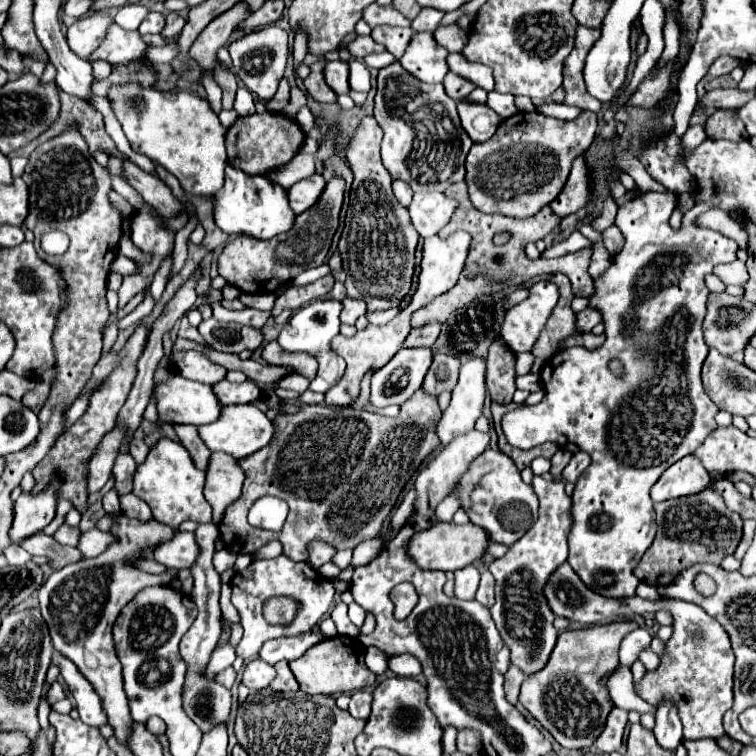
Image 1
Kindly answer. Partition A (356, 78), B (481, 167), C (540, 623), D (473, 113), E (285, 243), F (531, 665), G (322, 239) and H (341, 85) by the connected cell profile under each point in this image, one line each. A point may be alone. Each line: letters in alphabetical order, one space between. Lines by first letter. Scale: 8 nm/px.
A
B
C F
D
E G
H

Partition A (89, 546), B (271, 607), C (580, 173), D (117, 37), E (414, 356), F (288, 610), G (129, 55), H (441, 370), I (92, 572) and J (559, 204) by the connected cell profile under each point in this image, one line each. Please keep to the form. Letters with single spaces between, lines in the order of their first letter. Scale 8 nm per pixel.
A
B F
C J
D G
E
H
I

